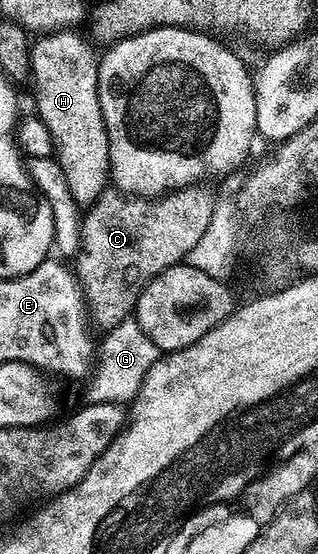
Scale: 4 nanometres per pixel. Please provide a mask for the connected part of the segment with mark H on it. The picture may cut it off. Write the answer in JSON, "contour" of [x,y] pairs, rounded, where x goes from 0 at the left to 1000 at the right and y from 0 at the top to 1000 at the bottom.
{"contour":[[[195,54],[126,63],[113,70],[123,74],[94,81],[82,110],[110,171],[107,200],[167,242],[173,282],[192,307],[204,307],[217,347],[248,370],[283,372],[340,338],[349,287],[311,182],[311,101],[286,88],[289,74],[242,58]]]}

